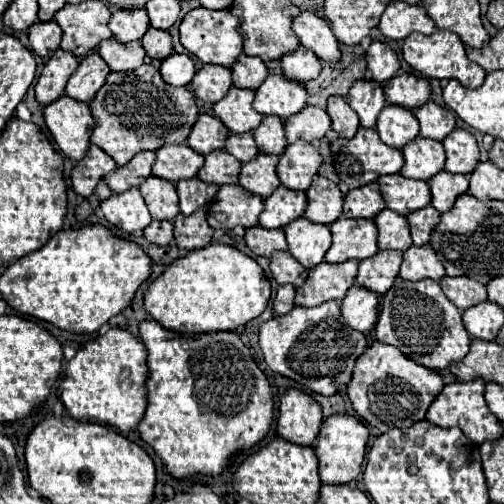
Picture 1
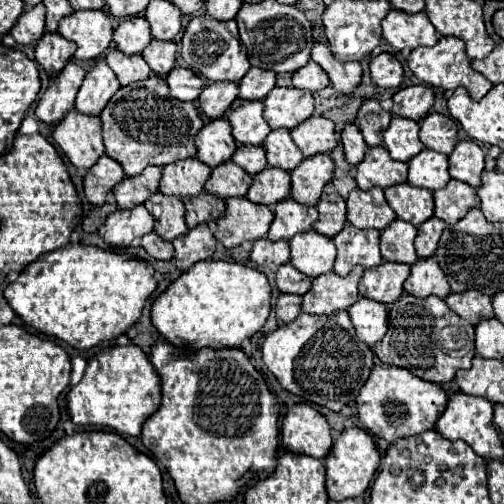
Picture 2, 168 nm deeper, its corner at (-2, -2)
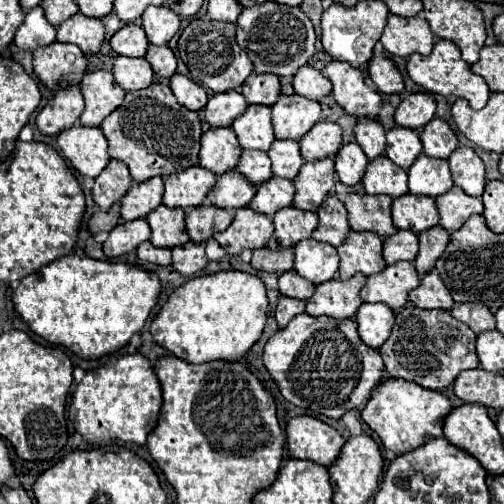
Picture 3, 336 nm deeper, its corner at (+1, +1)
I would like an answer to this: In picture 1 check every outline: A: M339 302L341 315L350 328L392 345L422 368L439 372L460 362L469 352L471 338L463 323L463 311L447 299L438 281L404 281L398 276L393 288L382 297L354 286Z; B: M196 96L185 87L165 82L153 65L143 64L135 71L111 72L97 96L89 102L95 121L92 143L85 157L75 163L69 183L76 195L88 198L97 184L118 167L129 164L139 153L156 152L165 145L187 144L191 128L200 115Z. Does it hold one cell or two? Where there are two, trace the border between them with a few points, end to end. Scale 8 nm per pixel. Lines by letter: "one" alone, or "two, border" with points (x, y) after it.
A: two, border (381, 297), (379, 299), (378, 318), (372, 335)
B: two, border (92, 144), (102, 148), (118, 166)

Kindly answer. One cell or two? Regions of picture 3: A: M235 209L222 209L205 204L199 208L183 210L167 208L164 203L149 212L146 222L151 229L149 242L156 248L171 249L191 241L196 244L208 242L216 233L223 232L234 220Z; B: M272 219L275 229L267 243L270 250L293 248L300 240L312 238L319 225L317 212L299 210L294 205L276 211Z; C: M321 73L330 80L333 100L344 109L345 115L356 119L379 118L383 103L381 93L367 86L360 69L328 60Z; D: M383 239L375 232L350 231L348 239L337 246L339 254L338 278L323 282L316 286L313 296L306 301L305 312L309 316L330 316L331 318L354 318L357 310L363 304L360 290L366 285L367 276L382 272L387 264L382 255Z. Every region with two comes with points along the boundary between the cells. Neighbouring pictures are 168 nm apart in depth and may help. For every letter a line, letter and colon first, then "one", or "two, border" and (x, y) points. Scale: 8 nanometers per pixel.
A: two, border (186, 210), (184, 213), (185, 231), (190, 240)
B: one
C: one
D: two, border (366, 277), (361, 273), (355, 273), (347, 279), (337, 278)

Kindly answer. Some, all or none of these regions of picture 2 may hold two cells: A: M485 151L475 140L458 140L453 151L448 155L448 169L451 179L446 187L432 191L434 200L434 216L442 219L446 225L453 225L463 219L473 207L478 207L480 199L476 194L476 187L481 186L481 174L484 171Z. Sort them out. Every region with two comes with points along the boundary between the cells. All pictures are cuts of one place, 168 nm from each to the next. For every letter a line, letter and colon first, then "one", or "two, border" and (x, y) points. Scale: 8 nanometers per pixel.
A: two, border (451, 178), (463, 180), (475, 188)

